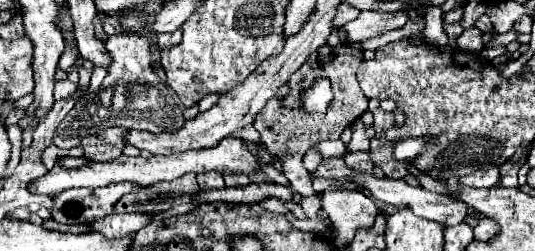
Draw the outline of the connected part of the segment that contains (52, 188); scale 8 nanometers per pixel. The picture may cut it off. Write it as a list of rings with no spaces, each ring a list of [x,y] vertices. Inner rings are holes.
[[[223,138],[223,142],[219,142],[213,148],[203,148],[203,150],[189,150],[189,152],[179,152],[179,154],[169,154],[169,156],[151,156],[151,158],[115,158],[111,162],[91,162],[89,166],[77,168],[77,170],[65,170],[59,166],[53,166],[49,170],[47,176],[37,178],[29,184],[29,192],[33,194],[59,194],[63,190],[75,188],[75,186],[85,186],[85,188],[99,188],[99,186],[109,186],[115,182],[135,182],[141,186],[151,186],[163,180],[175,180],[181,178],[183,174],[201,174],[201,172],[209,172],[209,170],[217,170],[217,172],[229,172],[229,174],[249,174],[253,170],[259,168],[257,158],[245,148],[245,142],[239,138]]]

